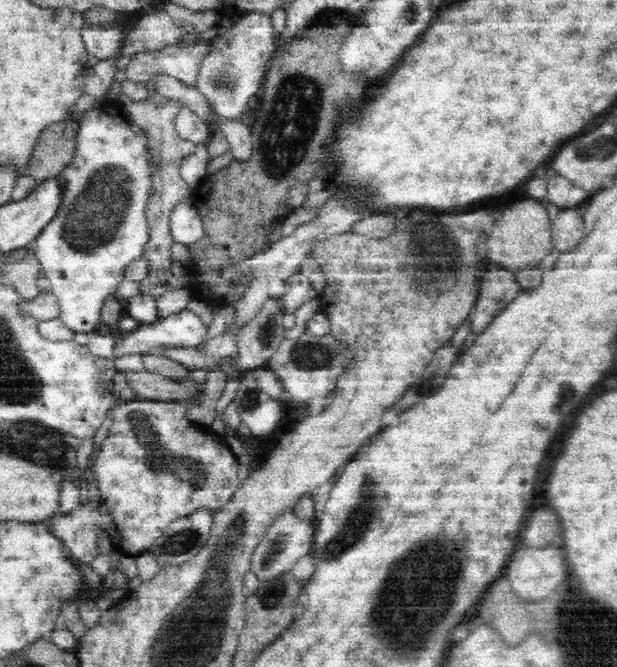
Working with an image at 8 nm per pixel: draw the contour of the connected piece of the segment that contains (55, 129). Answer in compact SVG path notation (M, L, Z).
M69 118L50 123L38 138L28 175L39 180L56 178L76 154L78 125Z

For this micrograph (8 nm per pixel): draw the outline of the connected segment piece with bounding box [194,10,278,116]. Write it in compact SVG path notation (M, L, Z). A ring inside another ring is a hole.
M250 11L234 18L234 26L228 32L223 32L214 38L216 48L204 62L200 70L199 78L194 86L205 96L211 107L216 107L224 115L237 115L246 102L246 97L253 95L256 89L260 87L262 80L266 78L266 70L269 66L270 52L274 50L277 43L277 34L274 25L272 25L272 12L270 11Z

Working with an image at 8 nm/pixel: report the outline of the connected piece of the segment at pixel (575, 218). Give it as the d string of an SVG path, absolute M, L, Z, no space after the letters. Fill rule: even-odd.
M583 205L576 207L568 206L568 208L559 209L556 219L552 221L552 238L554 248L560 252L572 250L584 236L585 230L586 227L584 227Z

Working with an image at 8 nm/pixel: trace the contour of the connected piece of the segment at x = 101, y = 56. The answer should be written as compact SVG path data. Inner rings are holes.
M89 24L81 28L80 36L87 54L99 62L109 58L121 40L119 28L92 28Z

